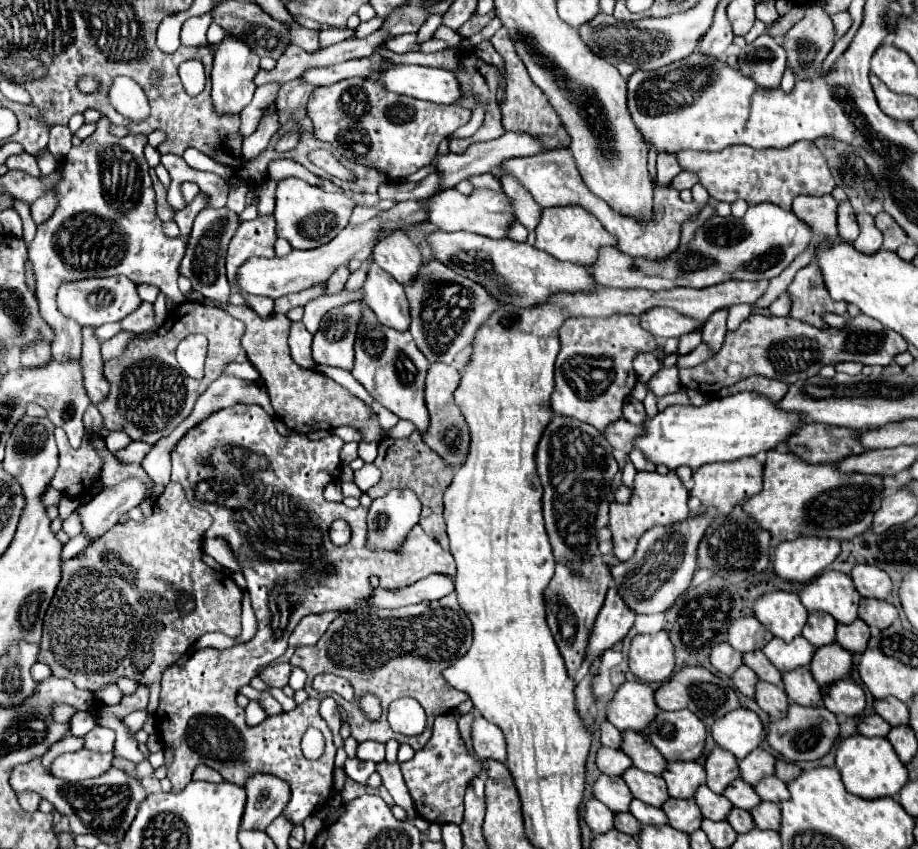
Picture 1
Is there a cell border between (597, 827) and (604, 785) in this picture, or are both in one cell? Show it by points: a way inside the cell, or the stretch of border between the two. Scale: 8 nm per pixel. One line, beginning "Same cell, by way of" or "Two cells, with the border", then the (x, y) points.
Two cells, with the border (593, 798), (598, 799), (600, 803), (606, 805), (606, 807), (608, 807), (608, 809), (610, 809), (610, 811), (613, 811), (614, 813)

